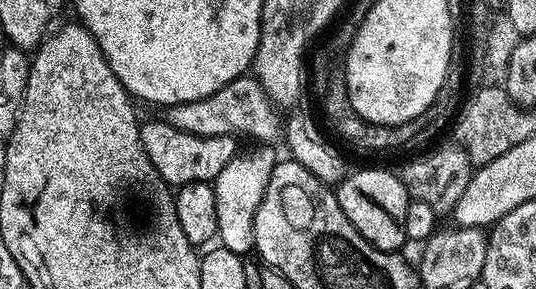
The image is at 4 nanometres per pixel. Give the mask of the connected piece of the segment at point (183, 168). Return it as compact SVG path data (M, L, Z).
M171 124L141 125L142 145L152 162L156 166L158 177L171 186L181 186L192 182L213 182L224 166L239 155L239 141L232 136L197 136L188 134L184 130L176 130Z

